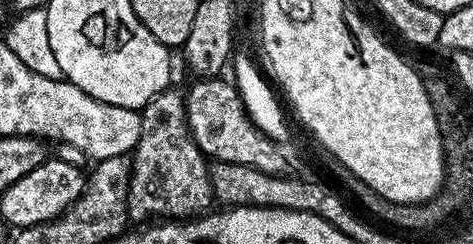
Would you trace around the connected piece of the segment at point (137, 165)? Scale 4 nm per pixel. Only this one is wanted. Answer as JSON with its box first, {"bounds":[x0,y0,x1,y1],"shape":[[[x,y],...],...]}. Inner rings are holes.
{"bounds":[127,89,215,225],"shape":[[[166,89],[156,95],[145,107],[140,108],[141,136],[137,146],[131,152],[129,169],[129,188],[127,189],[127,209],[130,220],[137,225],[150,221],[188,221],[196,219],[214,206],[215,196],[211,177],[209,176],[210,160],[199,149],[185,122],[185,101],[182,92]]]}

